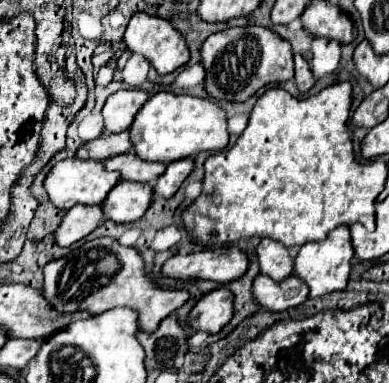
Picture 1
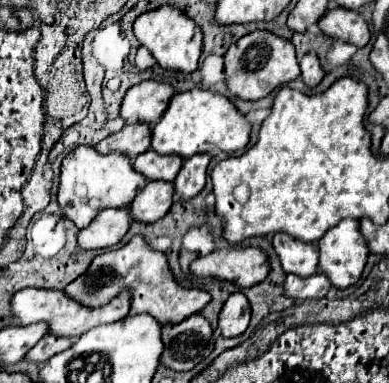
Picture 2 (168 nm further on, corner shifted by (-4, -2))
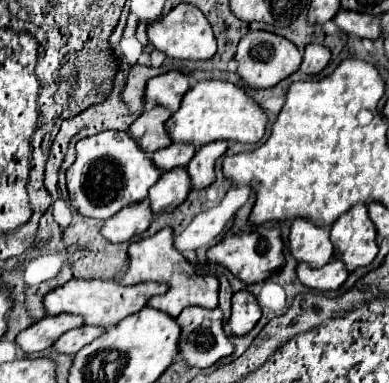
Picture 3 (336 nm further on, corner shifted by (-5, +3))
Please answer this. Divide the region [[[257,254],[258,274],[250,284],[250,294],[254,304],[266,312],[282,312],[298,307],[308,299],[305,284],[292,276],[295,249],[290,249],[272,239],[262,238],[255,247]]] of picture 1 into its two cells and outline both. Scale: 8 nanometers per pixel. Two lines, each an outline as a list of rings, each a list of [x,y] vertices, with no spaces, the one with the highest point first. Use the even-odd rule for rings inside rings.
[[[262,238],[255,247],[258,272],[272,281],[283,281],[292,276],[295,249],[290,249],[272,239]]]
[[[259,273],[250,284],[250,294],[254,304],[266,312],[282,312],[298,307],[308,299],[305,284],[296,277],[289,276],[283,281],[272,281]]]

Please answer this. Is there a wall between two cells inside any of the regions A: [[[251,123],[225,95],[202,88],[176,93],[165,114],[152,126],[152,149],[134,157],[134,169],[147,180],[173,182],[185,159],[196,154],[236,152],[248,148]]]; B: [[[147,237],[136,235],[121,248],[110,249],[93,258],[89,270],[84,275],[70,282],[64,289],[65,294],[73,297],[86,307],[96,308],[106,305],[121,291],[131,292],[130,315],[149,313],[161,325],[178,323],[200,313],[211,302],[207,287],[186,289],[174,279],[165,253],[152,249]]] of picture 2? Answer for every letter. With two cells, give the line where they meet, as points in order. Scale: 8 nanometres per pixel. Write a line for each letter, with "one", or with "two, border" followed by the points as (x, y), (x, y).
A: two, border (152, 150), (163, 154), (177, 154), (183, 160)
B: one

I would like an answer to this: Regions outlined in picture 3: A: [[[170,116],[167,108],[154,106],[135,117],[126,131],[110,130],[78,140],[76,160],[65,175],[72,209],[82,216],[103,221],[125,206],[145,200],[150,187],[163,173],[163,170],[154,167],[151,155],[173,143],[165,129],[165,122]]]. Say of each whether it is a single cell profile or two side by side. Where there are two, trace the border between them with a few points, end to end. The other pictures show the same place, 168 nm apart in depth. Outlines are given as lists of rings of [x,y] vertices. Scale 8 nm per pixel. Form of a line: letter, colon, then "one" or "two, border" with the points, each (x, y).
A: two, border (126, 131), (136, 144), (150, 155)

